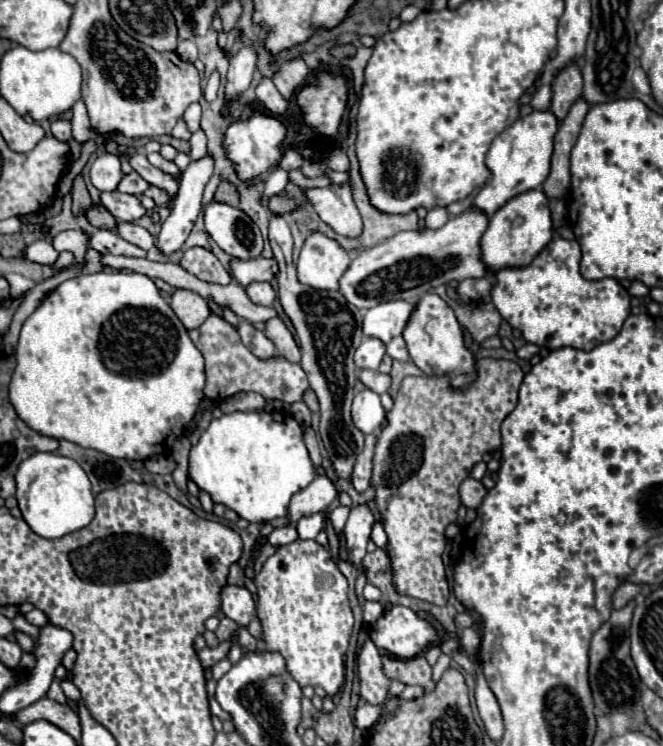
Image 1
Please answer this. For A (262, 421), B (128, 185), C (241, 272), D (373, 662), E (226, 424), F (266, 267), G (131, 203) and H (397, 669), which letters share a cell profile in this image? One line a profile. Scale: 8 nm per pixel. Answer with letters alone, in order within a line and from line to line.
A E
B
C F
D
G
H

